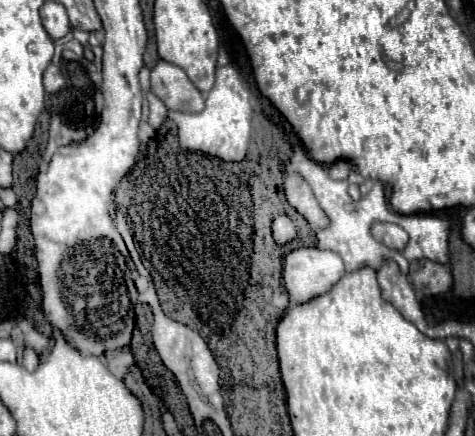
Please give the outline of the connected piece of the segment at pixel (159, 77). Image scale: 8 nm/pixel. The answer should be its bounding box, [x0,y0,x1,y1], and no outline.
[150,60,204,112]

